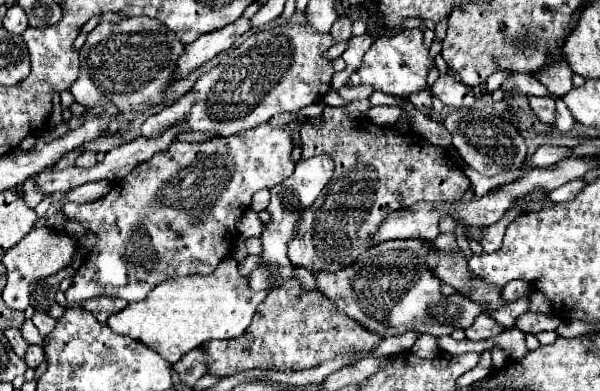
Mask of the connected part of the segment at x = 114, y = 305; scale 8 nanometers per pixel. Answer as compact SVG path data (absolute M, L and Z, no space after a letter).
M98 296L98 298L90 298L82 304L88 312L92 312L96 316L96 320L102 320L102 324L106 324L108 316L112 316L114 312L120 312L128 306L126 300L122 298L108 298L108 296Z

